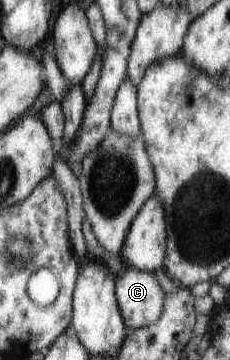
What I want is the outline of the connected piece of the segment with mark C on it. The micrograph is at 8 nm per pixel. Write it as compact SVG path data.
M124 266L115 277L115 296L127 331L133 331L160 317L165 293L153 272Z

